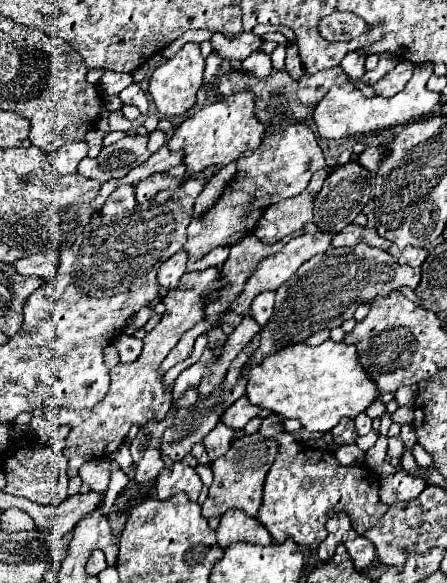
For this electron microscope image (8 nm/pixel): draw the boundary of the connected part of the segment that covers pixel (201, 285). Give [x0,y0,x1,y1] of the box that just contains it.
[65,266,219,476]

